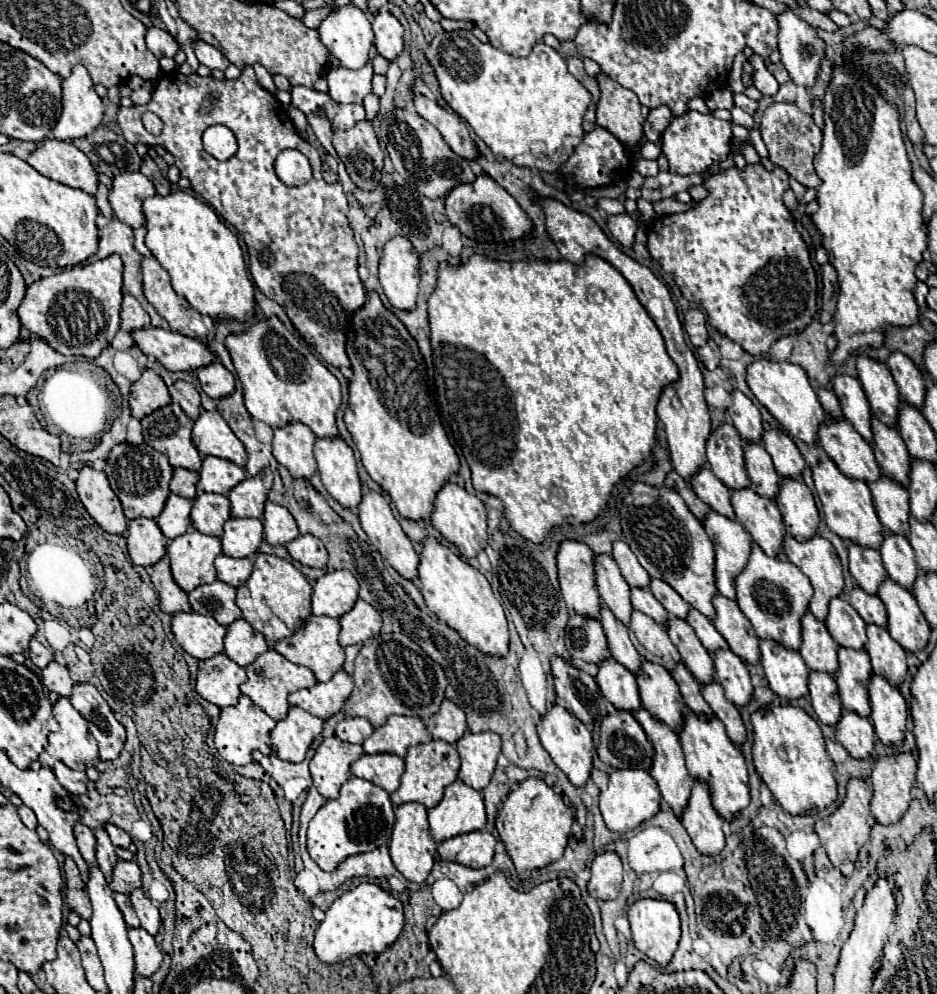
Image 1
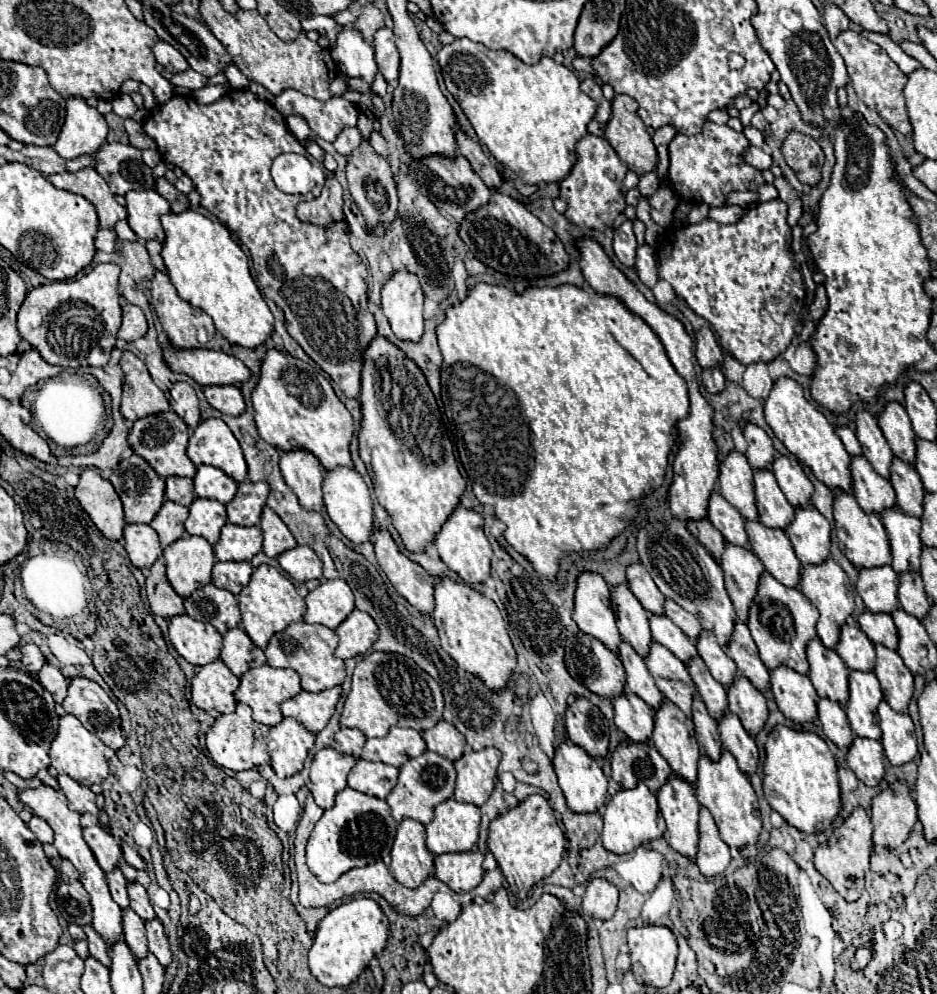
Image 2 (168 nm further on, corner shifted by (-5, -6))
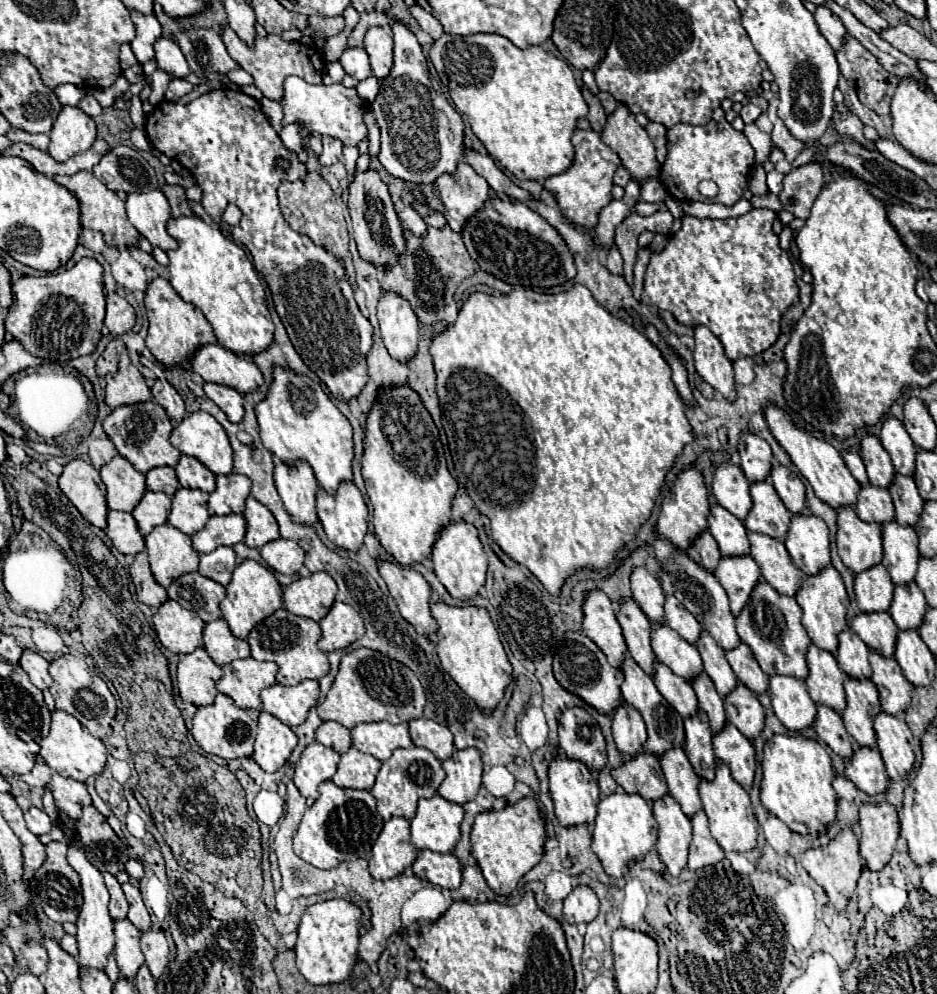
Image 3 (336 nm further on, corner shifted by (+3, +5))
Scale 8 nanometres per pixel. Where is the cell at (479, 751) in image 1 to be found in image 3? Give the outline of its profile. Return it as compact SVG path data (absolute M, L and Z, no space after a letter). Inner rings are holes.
M477 748L455 750L449 760L443 760L445 780L439 786L439 794L455 804L473 800L481 788L483 760Z

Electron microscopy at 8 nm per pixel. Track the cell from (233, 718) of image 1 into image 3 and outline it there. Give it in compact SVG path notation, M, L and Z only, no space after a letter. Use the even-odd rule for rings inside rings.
M219 694L211 706L201 706L193 718L193 738L207 752L219 758L243 758L253 756L253 740L257 736L259 710L243 710L235 702Z

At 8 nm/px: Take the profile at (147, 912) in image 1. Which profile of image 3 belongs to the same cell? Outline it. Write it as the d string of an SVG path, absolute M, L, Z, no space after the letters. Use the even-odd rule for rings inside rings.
M159 930L141 932L141 950L145 954L145 964L149 966L153 978L159 978L169 962L169 948L167 940Z

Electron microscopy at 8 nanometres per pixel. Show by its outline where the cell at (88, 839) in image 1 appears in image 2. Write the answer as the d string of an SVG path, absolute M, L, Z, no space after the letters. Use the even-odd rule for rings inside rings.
M95 825L95 827L85 827L83 835L85 835L85 841L89 843L89 847L93 849L97 863L101 865L101 869L105 873L119 867L119 857L121 857L119 845L121 843L111 833L107 833L103 827Z

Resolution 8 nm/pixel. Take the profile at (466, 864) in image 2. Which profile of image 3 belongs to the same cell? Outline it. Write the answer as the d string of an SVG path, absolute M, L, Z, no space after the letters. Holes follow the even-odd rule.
M421 850L415 864L413 872L419 878L429 880L431 884L437 884L447 890L455 890L461 886L461 860L453 852L433 852L433 850Z

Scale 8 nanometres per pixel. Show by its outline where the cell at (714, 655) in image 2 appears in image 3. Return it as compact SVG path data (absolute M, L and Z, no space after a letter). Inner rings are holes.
M701 632L699 640L697 640L697 650L703 658L703 666L705 672L713 678L715 688L721 696L729 694L735 686L737 686L737 676L733 674L727 658L725 658L725 650L713 640L713 636L709 636L709 632Z

